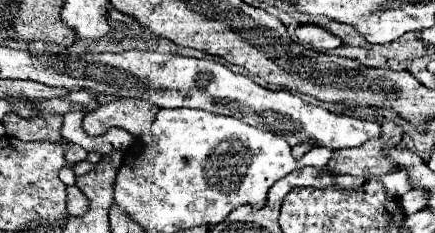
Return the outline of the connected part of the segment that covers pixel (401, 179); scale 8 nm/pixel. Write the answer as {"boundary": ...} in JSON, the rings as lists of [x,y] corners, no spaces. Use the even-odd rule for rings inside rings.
{"boundary":[[[399,170],[395,174],[385,174],[385,176],[379,176],[377,178],[381,184],[385,184],[387,192],[391,196],[403,196],[405,192],[413,190],[413,186],[409,186],[409,176],[405,174],[405,170]]]}

